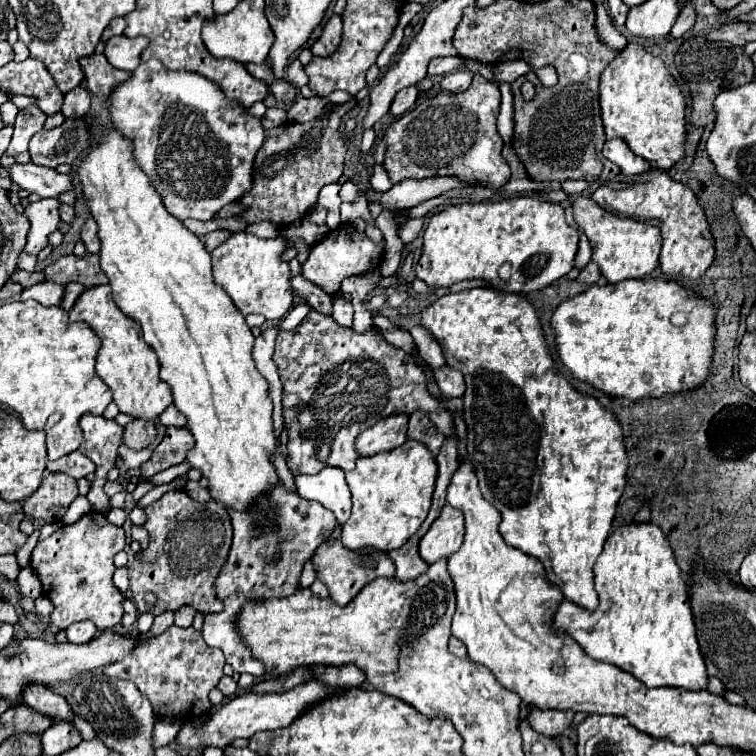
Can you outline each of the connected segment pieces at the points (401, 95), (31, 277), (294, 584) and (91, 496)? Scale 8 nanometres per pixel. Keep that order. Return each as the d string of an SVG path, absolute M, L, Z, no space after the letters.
M412 85L412 87L404 87L404 89L398 91L398 95L394 97L392 107L390 107L390 113L396 115L396 117L404 115L406 111L410 111L410 109L414 107L418 95L420 95L420 89L418 89L416 85Z
M16 269L10 277L12 281L18 281L22 287L30 287L30 285L36 285L36 283L42 283L46 279L46 275L40 271L40 273L28 273L28 271L22 271L22 269Z
M282 481L278 487L266 491L262 499L256 499L250 509L228 509L228 513L234 527L234 543L224 571L216 581L218 599L222 599L224 611L204 615L202 637L210 647L224 653L226 663L232 665L234 671L262 677L266 675L262 661L254 659L246 641L238 635L236 619L246 601L266 601L292 595L298 589L304 563L312 557L316 547L330 537L336 527L336 519L318 501L306 501L298 493L288 491Z
M86 413L80 419L80 427L84 431L84 441L78 451L84 453L86 457L90 457L96 465L96 479L86 497L96 509L106 509L108 497L102 491L102 487L106 483L108 471L112 467L116 467L118 447L120 447L124 431L116 421L104 419L100 415L90 415L90 413Z

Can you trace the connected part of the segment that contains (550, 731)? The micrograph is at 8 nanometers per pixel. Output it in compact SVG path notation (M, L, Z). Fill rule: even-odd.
M530 707L530 717L528 717L528 723L534 731L542 733L542 735L548 735L548 737L554 737L554 735L560 735L566 727L570 727L574 719L574 711L556 711L556 709L536 709L536 707Z

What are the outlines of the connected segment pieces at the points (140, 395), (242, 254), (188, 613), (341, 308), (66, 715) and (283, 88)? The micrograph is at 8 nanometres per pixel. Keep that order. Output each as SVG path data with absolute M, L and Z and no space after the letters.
M98 285L84 291L70 311L70 321L86 321L102 339L100 357L96 359L96 373L112 389L114 403L118 405L120 413L132 415L134 419L154 421L172 403L170 387L158 377L160 363L152 347L144 343L140 325L116 307L108 285Z
M238 231L232 233L222 245L212 251L212 273L216 283L230 295L234 305L240 309L242 315L260 313L270 321L282 319L294 303L292 293L292 273L288 261L282 259L286 251L286 243L276 239L260 239L252 233Z
M182 607L182 609L178 609L178 611L174 613L174 617L176 617L174 623L180 625L180 627L188 627L188 625L192 625L194 615L196 615L196 609L192 609L192 607Z
M334 299L334 319L342 325L342 327L350 327L352 325L352 303L346 299Z
M46 685L26 687L26 691L22 693L22 703L36 709L38 713L54 717L54 721L72 721L74 717L68 701Z
M276 79L272 85L268 85L268 89L270 89L270 93L276 97L276 101L282 101L282 103L290 103L290 101L294 101L294 87L288 83L288 81L284 81L284 79Z

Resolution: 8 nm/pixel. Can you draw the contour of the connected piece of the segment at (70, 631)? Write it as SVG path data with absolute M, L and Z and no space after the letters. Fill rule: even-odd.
M80 621L80 623L74 623L66 629L66 637L70 643L82 645L82 643L88 643L96 637L96 627L90 621Z

